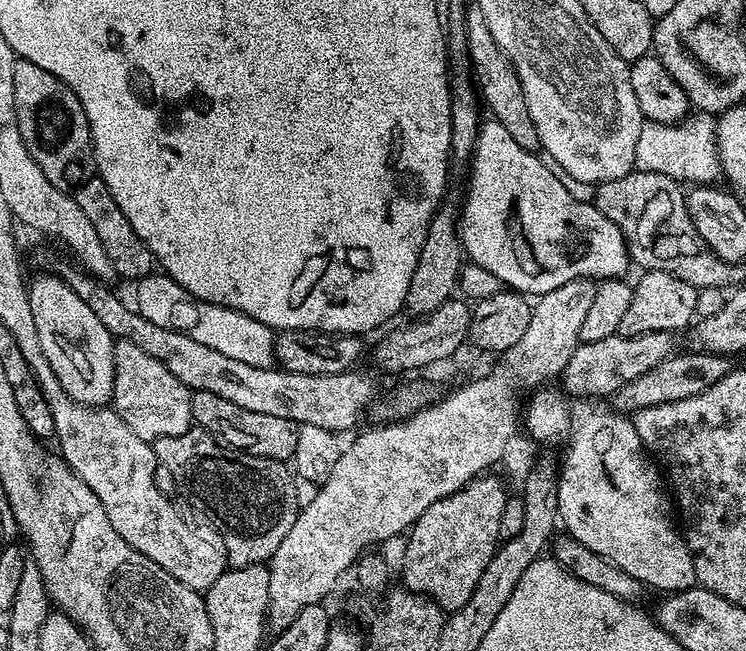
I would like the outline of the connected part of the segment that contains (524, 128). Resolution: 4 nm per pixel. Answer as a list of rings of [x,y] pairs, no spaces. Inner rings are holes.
[[[474,2],[469,3],[464,17],[466,30],[466,46],[468,47],[468,62],[478,85],[478,96],[483,107],[492,111],[494,119],[500,123],[505,137],[518,146],[536,150],[540,148],[538,130],[534,126],[534,118],[530,118],[530,110],[526,106],[526,94],[522,82],[518,78],[516,68],[511,58],[494,42],[494,34],[490,34],[490,26],[486,26],[486,18],[482,18],[482,10]]]

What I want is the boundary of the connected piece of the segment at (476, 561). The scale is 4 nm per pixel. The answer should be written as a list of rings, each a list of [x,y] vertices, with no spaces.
[[[481,474],[454,494],[429,506],[412,525],[407,537],[403,587],[427,596],[448,614],[466,606],[478,586],[478,578],[482,578],[482,570],[486,570],[501,543],[498,522],[508,499],[509,493],[504,493],[503,486],[492,474]]]

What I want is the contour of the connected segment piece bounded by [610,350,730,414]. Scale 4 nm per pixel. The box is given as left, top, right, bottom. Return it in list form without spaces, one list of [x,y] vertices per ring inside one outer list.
[[[677,351],[658,362],[658,366],[646,370],[646,374],[638,374],[638,378],[626,382],[626,386],[622,386],[611,396],[611,407],[621,414],[635,414],[650,406],[662,406],[666,402],[694,398],[694,394],[702,394],[702,390],[714,386],[714,382],[718,382],[730,371],[729,357],[720,356],[717,352],[695,351]]]

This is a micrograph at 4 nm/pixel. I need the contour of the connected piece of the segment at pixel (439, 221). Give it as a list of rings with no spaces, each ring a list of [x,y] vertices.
[[[449,202],[441,203],[439,210],[432,216],[426,230],[426,242],[418,254],[418,266],[414,266],[414,278],[410,278],[410,290],[404,299],[404,308],[412,311],[413,317],[428,316],[438,310],[447,300],[453,299],[457,291],[462,269],[462,245],[460,243],[460,226],[458,208]]]

